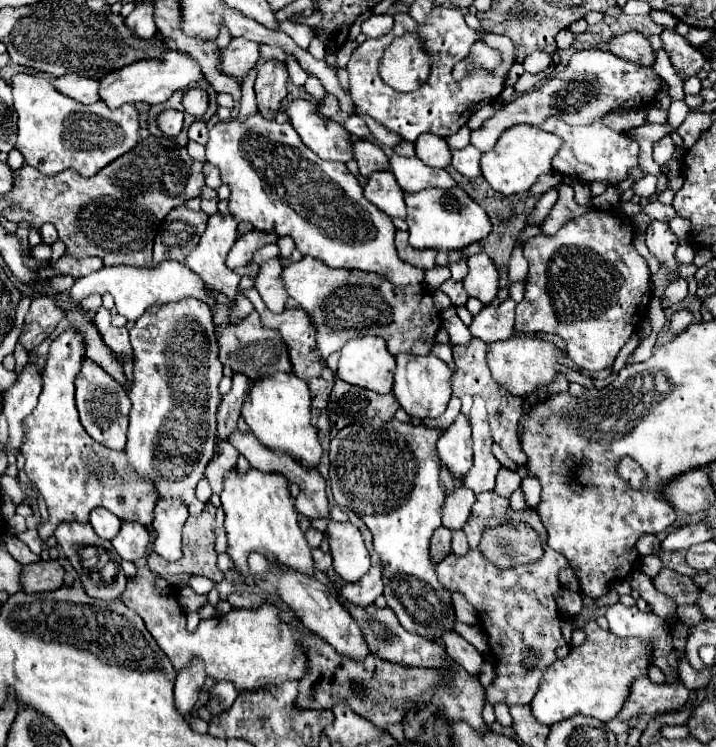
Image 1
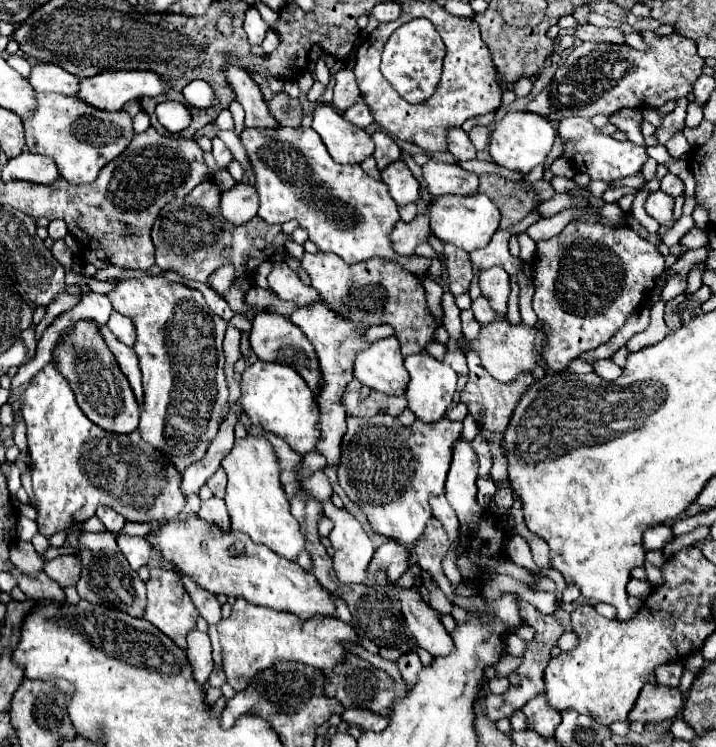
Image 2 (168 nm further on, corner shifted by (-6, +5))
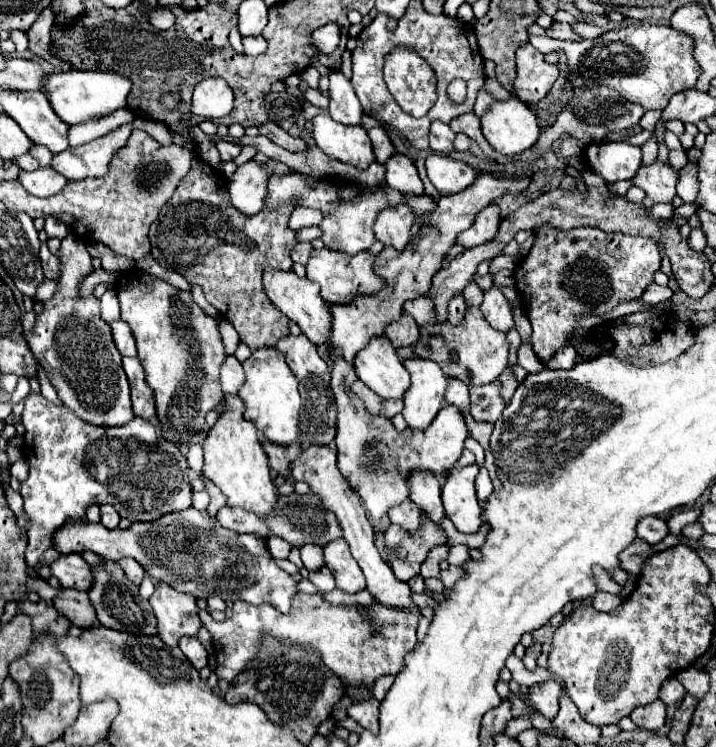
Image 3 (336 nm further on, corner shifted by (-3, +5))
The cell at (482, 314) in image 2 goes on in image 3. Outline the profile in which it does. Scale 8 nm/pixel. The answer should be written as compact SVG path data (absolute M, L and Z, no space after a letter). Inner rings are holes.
M470 282L470 284L468 284L468 288L462 292L462 296L464 296L464 300L466 300L466 306L468 306L468 308L472 308L472 306L474 306L474 308L478 308L478 306L482 304L482 294L484 294L484 292L478 288L478 284L476 284L476 282Z

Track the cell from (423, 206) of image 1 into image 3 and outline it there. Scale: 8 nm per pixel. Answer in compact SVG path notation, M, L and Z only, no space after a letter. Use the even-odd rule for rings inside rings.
M490 204L486 206L474 220L474 224L460 232L456 236L456 244L464 246L464 248L474 248L474 246L480 246L488 240L492 240L492 236L496 236L498 232L498 224L500 224L500 214L498 214L498 206L496 204Z

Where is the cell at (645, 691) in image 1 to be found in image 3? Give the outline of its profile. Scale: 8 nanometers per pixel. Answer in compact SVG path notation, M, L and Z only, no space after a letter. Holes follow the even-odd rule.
M654 700L652 704L640 706L630 714L632 722L644 730L658 730L666 722L666 704L662 700Z

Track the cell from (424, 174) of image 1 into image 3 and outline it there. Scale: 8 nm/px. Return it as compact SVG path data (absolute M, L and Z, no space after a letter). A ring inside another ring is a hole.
M430 154L426 158L426 170L428 170L430 182L434 184L434 188L440 194L462 192L478 176L478 172L474 168L470 168L466 162L452 160L452 158L446 158L440 154Z

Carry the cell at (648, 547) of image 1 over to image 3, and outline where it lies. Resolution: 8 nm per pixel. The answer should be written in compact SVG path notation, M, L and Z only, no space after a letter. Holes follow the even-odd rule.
M650 516L650 518L642 518L638 528L638 538L646 540L648 544L658 544L660 540L664 540L668 536L668 526L662 518L656 518L656 516Z

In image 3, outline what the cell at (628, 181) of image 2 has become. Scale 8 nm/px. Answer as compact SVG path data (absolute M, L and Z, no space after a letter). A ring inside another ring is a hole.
M652 137L644 146L641 147L642 150L642 166L647 166L652 164L658 155L658 145L656 145L656 138Z

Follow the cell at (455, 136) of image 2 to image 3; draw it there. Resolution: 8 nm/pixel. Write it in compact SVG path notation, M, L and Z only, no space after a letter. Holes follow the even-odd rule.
M434 122L430 126L430 148L434 152L450 154L450 152L454 152L454 136L456 136L456 132L448 124Z

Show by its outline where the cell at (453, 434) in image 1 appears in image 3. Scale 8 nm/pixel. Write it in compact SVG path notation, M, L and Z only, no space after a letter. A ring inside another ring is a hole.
M464 466L452 470L452 474L446 476L442 484L442 502L446 516L452 520L452 524L464 532L474 534L482 526L480 506L476 498L474 480L478 474L478 466Z

